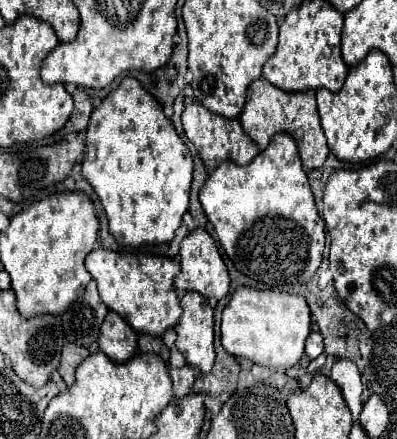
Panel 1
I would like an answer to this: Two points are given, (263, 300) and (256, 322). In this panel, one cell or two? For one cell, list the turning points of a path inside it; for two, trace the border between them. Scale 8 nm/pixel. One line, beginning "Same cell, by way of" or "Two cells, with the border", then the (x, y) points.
Same cell, by way of (262, 311)

